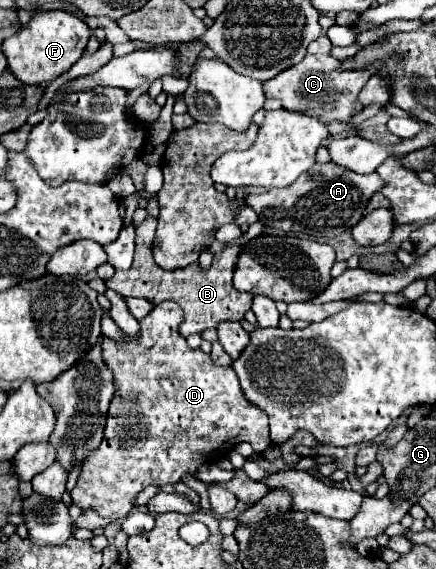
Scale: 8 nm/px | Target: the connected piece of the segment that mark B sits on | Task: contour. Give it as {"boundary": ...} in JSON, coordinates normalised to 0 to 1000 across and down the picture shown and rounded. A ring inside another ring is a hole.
{"boundary":[[[337,378],[328,392],[310,399],[314,420],[310,420],[310,455],[305,466],[287,476],[264,476],[255,490],[245,490],[245,508],[268,511],[287,522],[328,522],[351,536],[365,536],[374,529],[401,529],[420,543],[420,568],[411,571],[411,585],[420,592],[438,585],[461,585],[475,575],[498,575],[507,564],[548,564],[576,543],[580,518],[562,518],[534,504],[534,476],[544,466],[544,455],[553,448],[553,427],[511,431],[502,424],[489,424],[479,441],[489,445],[489,462],[470,476],[456,462],[438,462],[424,473],[369,473],[351,459],[351,420],[356,420],[356,399],[360,381]]]}

